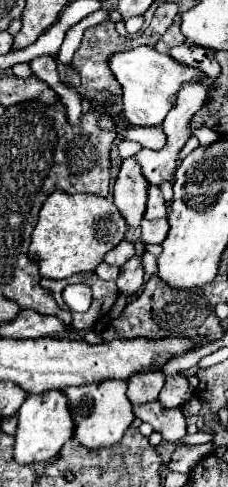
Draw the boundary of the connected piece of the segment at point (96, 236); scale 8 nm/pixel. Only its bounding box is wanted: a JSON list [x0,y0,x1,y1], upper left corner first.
[30,191,128,279]

